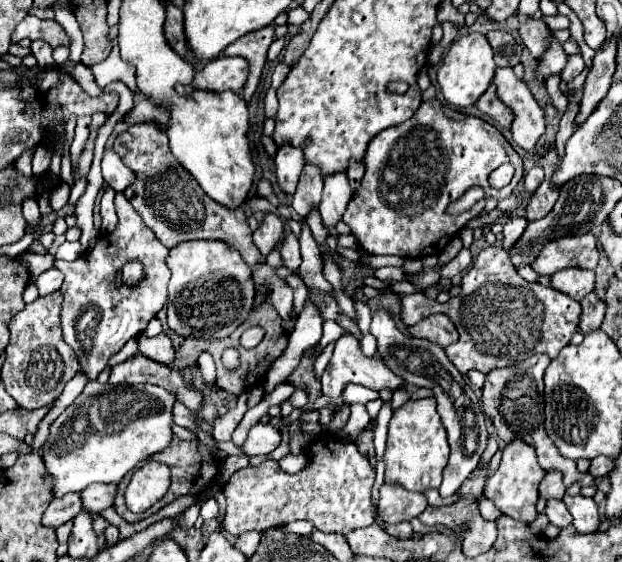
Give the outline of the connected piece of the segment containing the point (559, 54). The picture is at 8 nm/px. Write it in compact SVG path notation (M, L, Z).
M551 38L551 48L547 50L547 54L539 60L539 80L545 80L549 74L555 74L555 72L561 72L563 66L567 62L567 54L563 52L561 44Z

